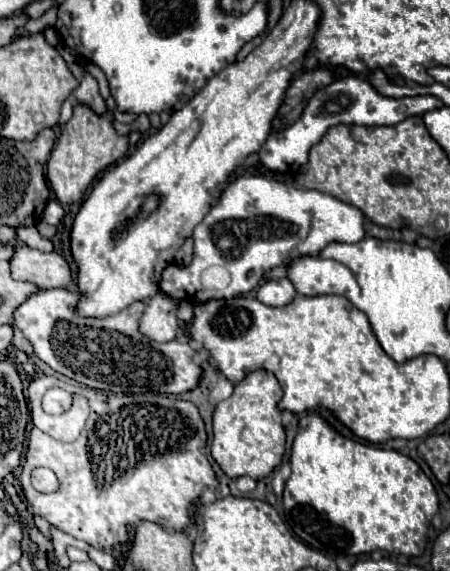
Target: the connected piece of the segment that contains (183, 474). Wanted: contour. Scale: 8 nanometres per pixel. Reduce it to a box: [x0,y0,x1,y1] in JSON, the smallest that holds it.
[20,374,218,550]

